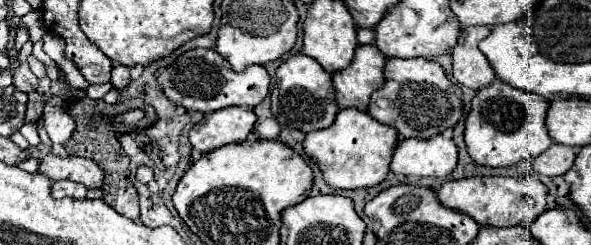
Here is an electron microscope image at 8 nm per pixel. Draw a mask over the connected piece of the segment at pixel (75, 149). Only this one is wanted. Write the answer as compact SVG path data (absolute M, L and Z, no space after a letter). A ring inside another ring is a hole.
M77 99L69 105L69 113L75 119L77 127L73 131L73 137L63 145L65 151L69 155L79 155L79 157L87 157L93 159L105 173L105 185L103 185L103 201L109 203L109 207L113 207L115 211L119 211L121 215L129 217L129 219L139 219L139 201L137 201L137 191L133 187L133 183L129 181L129 157L125 155L125 151L121 149L119 141L117 141L117 133L111 131L113 125L111 123L95 123L93 115L119 115L119 113L127 113L133 109L141 109L145 113L143 117L143 127L149 125L149 121L155 119L153 109L143 103L143 99L129 99L123 103L115 103L115 105L107 105L105 101L93 101L93 99Z

